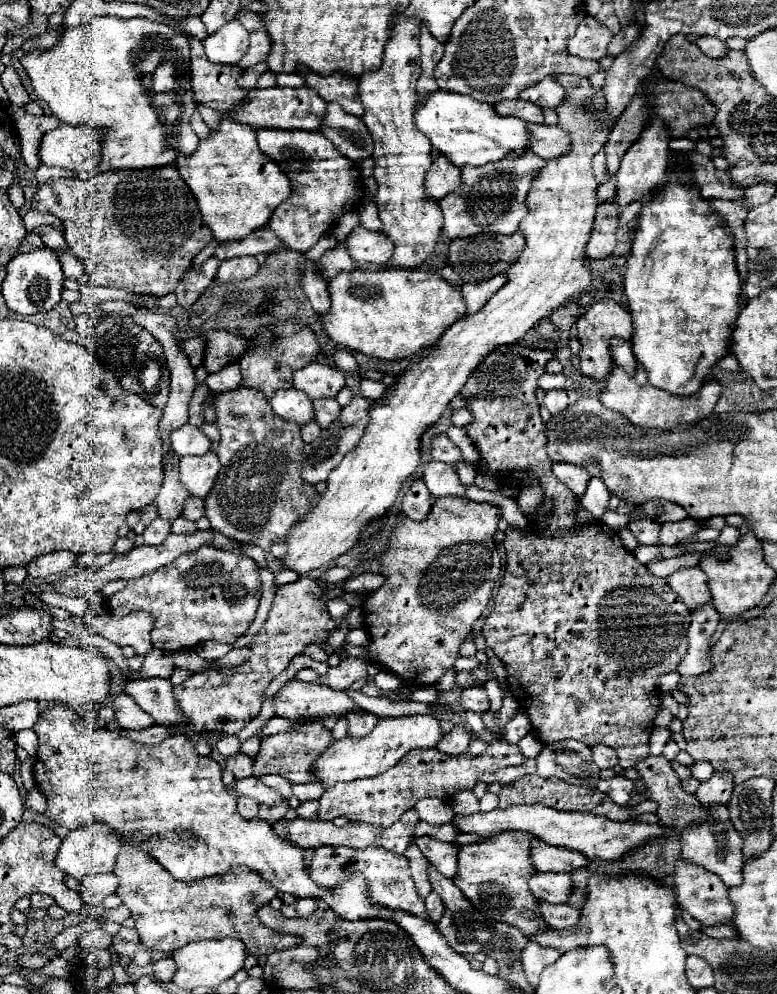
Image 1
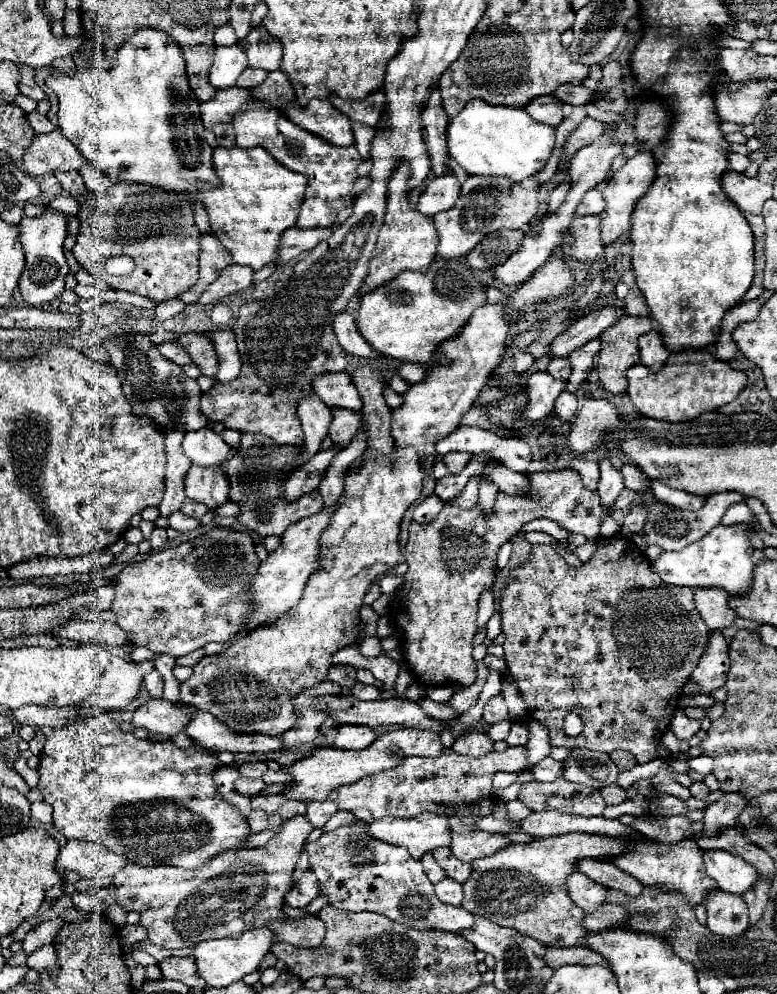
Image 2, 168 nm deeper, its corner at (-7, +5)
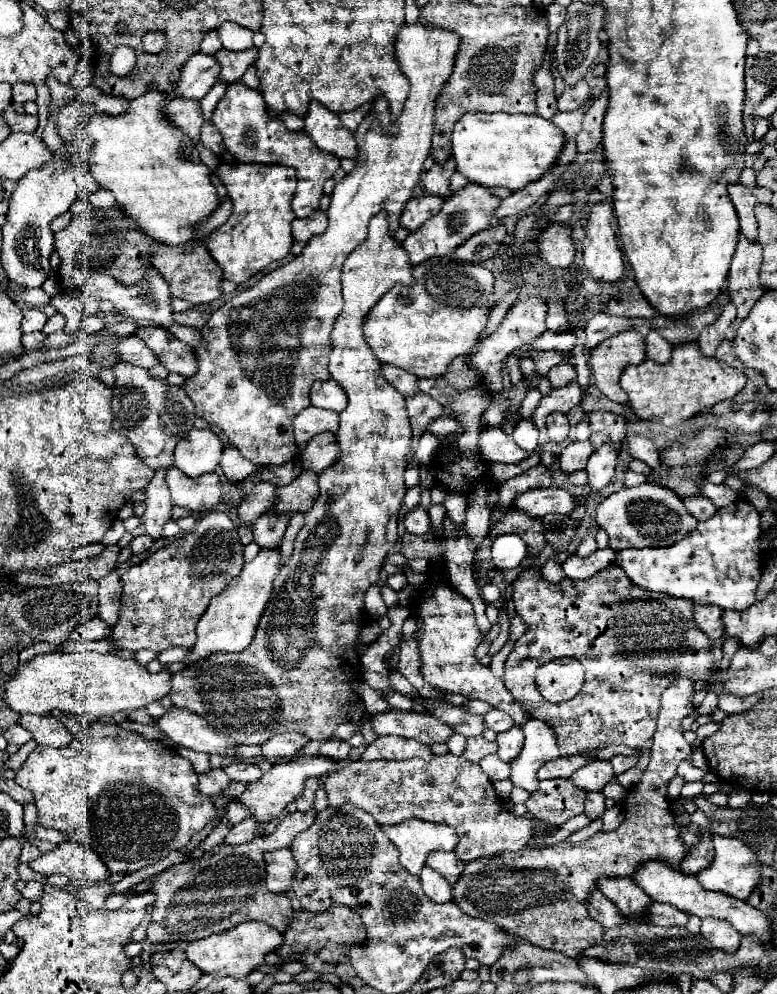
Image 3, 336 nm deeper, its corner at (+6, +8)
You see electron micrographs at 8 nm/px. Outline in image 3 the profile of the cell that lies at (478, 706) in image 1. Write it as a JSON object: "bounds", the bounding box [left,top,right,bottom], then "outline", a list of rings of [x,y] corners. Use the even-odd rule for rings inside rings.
{"bounds":[483,708,515,732],"outline":[[[499,708],[489,710],[483,718],[485,718],[487,728],[491,728],[491,730],[495,730],[495,732],[507,732],[507,730],[511,730],[511,728],[515,726],[515,720],[513,720],[509,714],[501,712]]]}

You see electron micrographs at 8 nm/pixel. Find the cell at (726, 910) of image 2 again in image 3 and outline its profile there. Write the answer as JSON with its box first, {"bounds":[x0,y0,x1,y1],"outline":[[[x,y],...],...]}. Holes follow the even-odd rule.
{"bounds":[701,918,741,954],"outline":[[[705,918],[701,924],[701,934],[711,942],[715,950],[723,950],[727,954],[733,954],[739,950],[741,936],[737,930],[733,930],[731,924],[725,924],[725,920]]]}

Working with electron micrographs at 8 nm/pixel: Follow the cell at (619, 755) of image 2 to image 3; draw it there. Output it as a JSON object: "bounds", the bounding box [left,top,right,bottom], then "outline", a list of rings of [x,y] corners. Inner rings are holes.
{"bounds":[611,756,639,774],"outline":[[[613,756],[611,758],[611,764],[613,764],[613,770],[617,774],[623,774],[629,768],[633,768],[637,764],[637,760],[639,760],[639,756]]]}

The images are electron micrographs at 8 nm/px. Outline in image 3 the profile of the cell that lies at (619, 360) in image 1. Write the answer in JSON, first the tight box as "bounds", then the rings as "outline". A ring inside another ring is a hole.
{"bounds":[645,332,673,364],"outline":[[[649,332],[645,336],[645,344],[647,344],[647,358],[659,362],[659,364],[667,364],[671,360],[671,350],[673,344],[669,344],[663,336],[659,336],[657,332]]]}

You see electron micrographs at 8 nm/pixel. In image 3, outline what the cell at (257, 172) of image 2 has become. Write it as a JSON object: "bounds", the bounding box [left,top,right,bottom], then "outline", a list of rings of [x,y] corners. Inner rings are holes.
{"bounds":[207,164,297,284],"outline":[[[221,164],[217,168],[221,182],[227,186],[233,200],[233,214],[225,226],[215,228],[207,238],[207,250],[221,266],[223,278],[243,284],[253,274],[265,270],[271,262],[285,258],[291,252],[293,236],[291,198],[295,194],[297,176],[293,168],[279,164]]]}

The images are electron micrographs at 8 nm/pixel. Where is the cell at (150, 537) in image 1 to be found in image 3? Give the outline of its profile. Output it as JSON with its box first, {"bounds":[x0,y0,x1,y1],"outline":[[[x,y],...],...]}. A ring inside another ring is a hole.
{"bounds":[129,534,153,554],"outline":[[[141,534],[141,536],[133,538],[133,542],[129,544],[129,548],[131,548],[131,552],[133,552],[133,554],[147,552],[151,546],[153,546],[153,540],[149,540],[149,536],[145,536],[145,534]]]}

